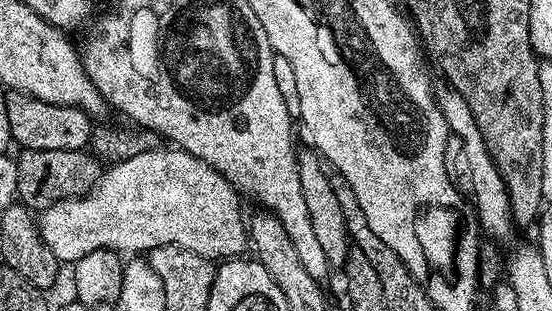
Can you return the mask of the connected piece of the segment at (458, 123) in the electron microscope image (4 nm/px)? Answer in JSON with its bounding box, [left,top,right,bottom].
[436,87,515,237]

